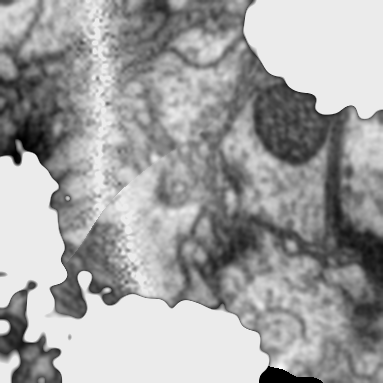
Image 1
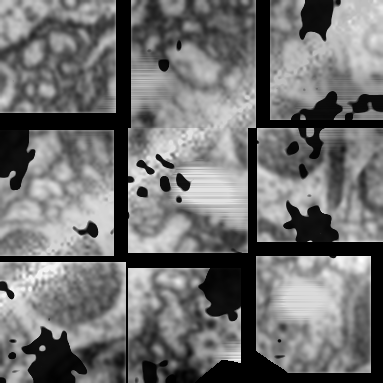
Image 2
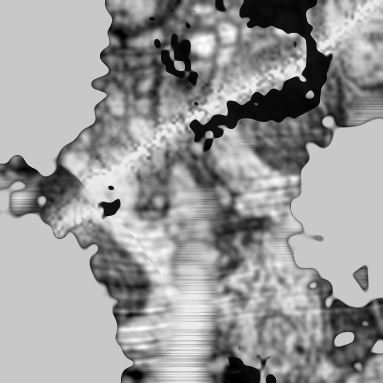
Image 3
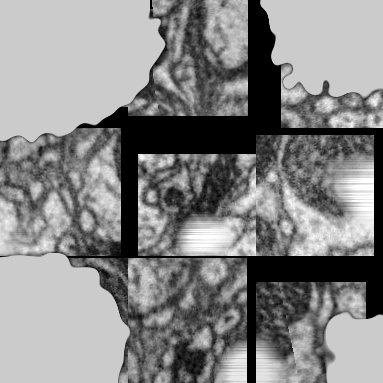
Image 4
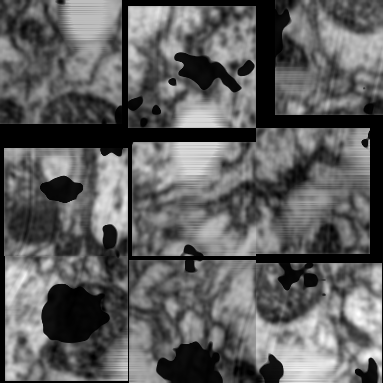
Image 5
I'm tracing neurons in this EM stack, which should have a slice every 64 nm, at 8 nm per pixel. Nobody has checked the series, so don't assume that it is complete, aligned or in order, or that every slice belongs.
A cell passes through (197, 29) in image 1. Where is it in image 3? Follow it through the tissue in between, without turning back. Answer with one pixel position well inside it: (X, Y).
(204, 43)

